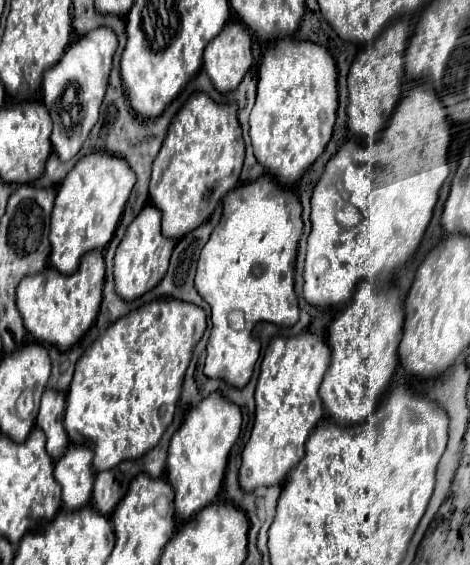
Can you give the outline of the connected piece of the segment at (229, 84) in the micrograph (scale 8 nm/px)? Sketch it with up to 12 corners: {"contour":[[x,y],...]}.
{"contour":[[229,22],[203,56],[203,70],[225,94],[253,64],[253,36]]}

